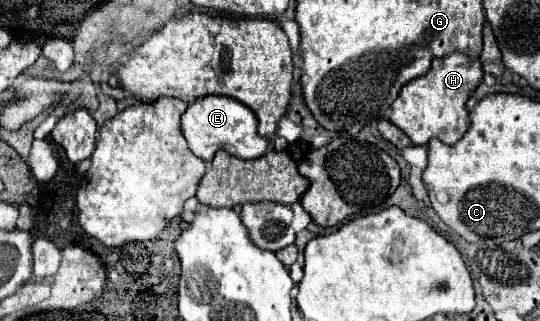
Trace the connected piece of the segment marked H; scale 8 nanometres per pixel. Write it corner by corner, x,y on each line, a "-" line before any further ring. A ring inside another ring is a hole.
453,53
443,59
433,59
425,75
403,85
399,97
391,105
389,121
399,127
415,145
427,145
429,139
439,139
445,145
455,145
469,129
467,99
483,81
481,61
469,55

